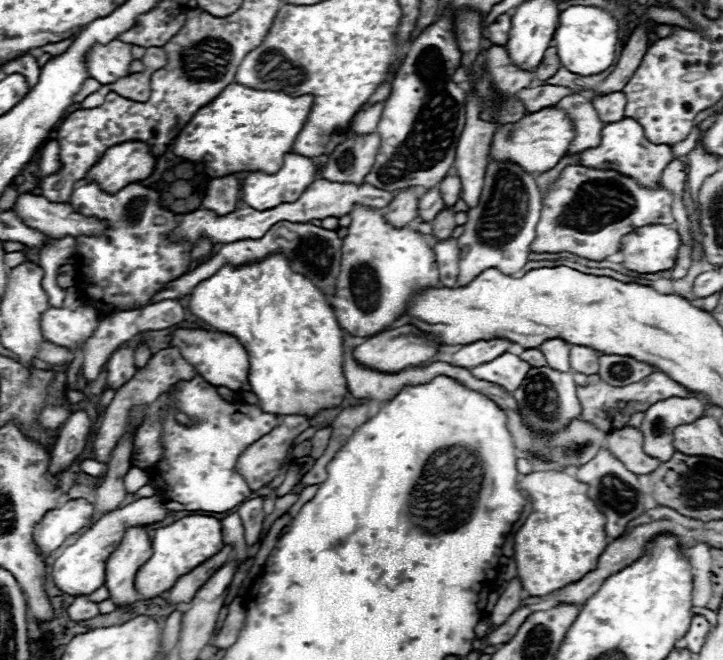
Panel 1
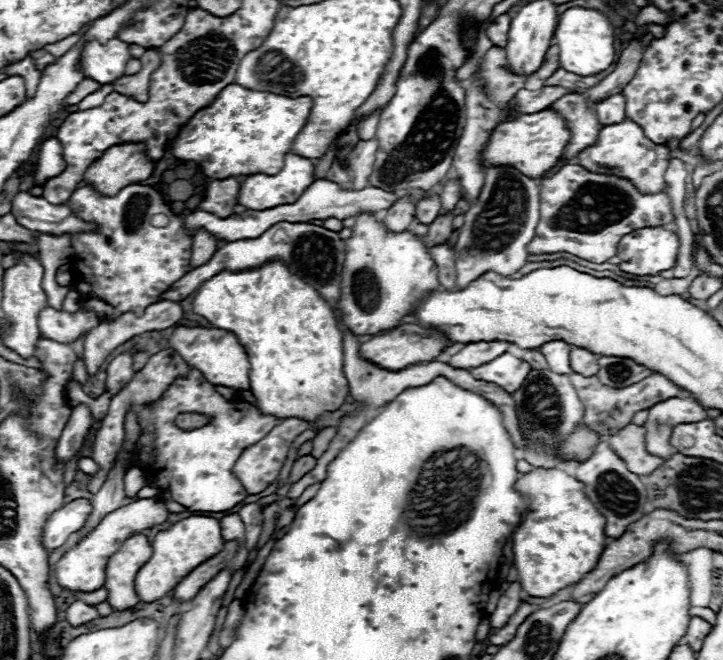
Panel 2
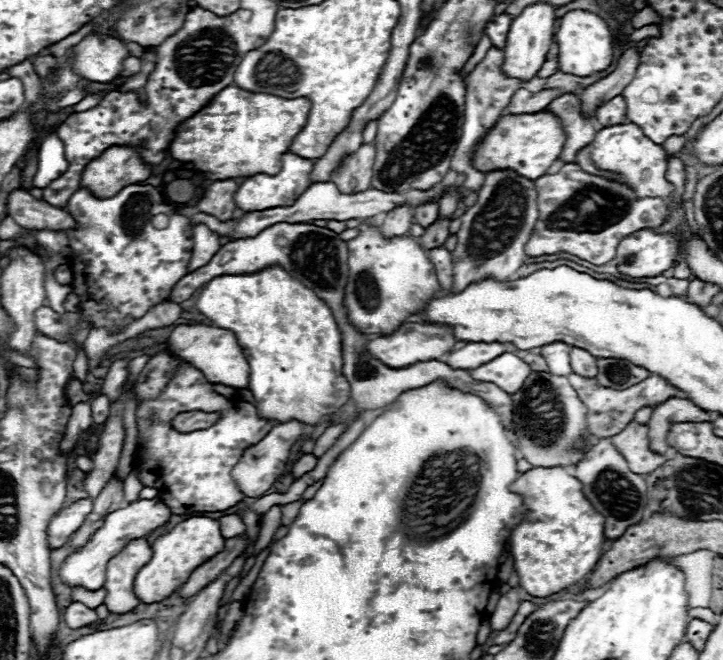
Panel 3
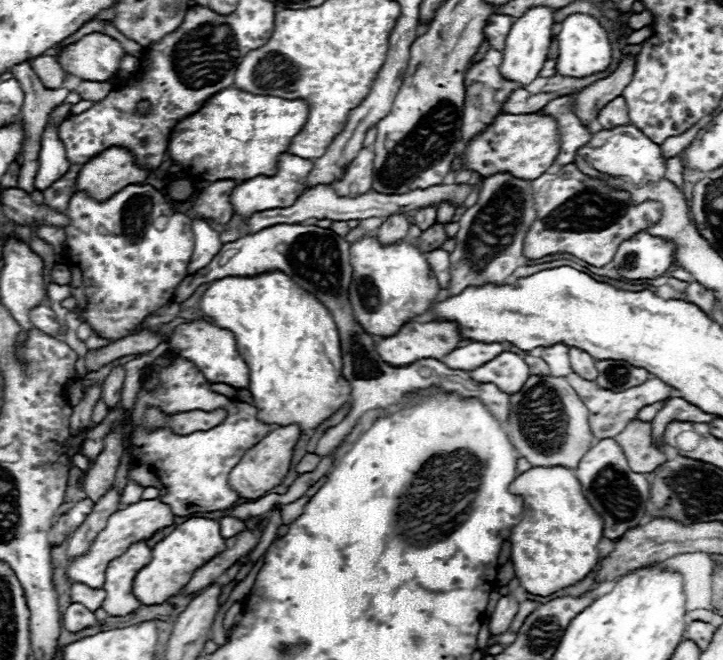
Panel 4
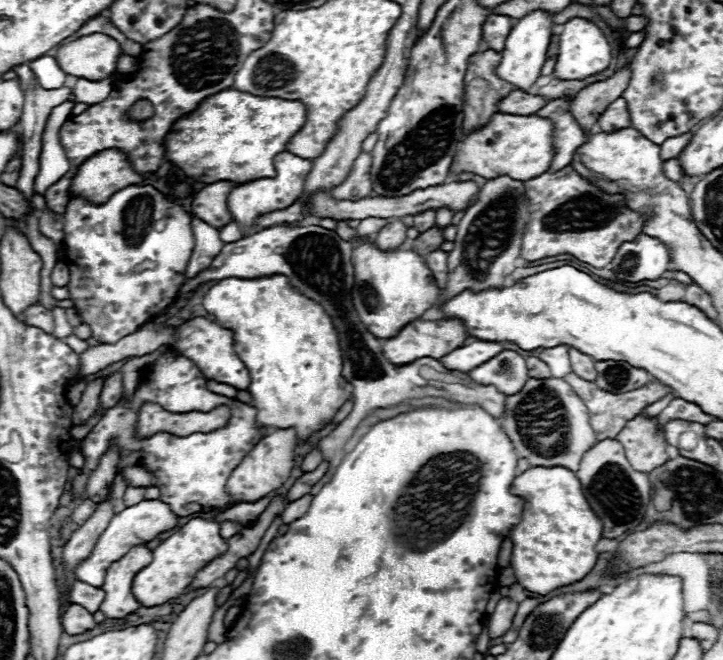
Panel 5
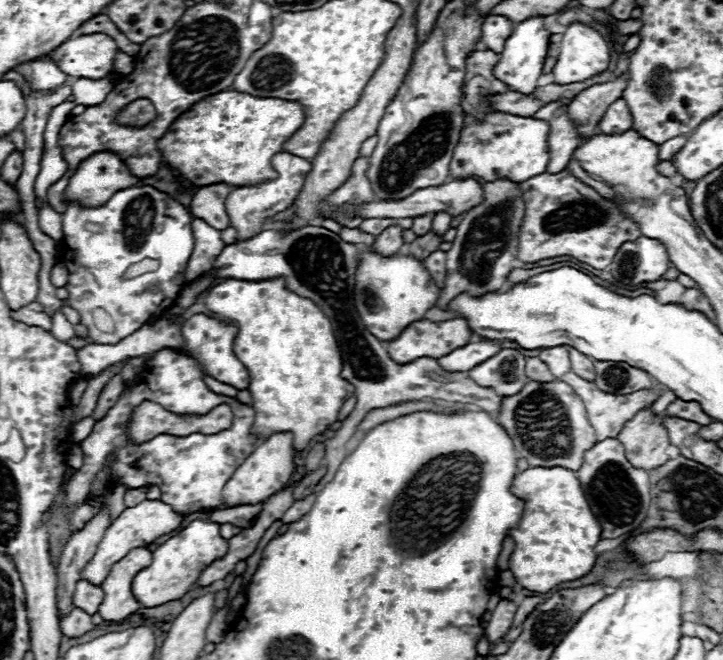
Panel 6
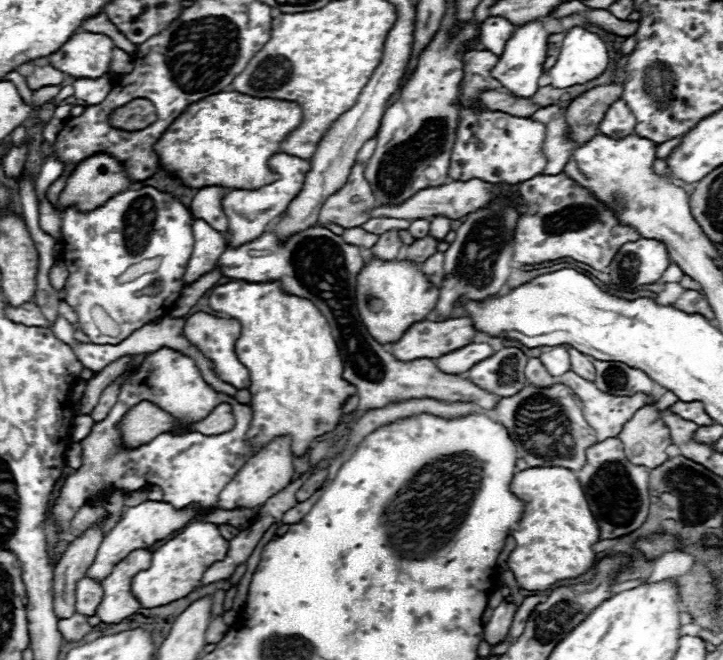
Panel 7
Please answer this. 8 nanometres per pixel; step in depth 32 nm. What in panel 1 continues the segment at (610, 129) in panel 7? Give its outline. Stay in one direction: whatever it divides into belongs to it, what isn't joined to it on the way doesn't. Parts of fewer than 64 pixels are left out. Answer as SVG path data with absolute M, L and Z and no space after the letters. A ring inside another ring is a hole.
M622 92L596 96L592 102L594 102L594 108L596 108L600 120L604 120L604 124L610 124L610 122L616 122L616 120L624 118L626 96Z

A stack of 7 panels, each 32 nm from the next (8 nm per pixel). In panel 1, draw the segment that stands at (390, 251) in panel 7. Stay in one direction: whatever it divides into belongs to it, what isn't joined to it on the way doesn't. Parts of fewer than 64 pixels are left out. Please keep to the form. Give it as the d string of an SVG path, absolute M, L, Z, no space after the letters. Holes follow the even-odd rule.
M406 188L386 208L386 220L394 228L404 228L418 216L418 194L418 188Z

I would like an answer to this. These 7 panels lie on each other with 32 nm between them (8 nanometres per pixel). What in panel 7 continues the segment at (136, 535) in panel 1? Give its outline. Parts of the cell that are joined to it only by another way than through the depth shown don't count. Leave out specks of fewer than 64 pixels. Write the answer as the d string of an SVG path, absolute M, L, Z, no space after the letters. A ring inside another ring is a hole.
M134 550L120 564L114 566L112 574L102 580L102 602L96 608L96 616L106 624L118 624L120 620L138 612L140 602L130 592L130 582L136 572L148 568L152 554L148 550Z

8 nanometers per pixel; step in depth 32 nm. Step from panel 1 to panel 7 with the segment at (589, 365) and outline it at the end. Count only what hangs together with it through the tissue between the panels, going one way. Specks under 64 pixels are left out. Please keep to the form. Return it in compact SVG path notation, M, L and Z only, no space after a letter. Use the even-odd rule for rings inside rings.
M570 348L570 364L572 364L572 372L576 372L578 376L584 376L584 380L594 380L596 372L594 366L590 362L590 358L582 352L578 352L576 348Z

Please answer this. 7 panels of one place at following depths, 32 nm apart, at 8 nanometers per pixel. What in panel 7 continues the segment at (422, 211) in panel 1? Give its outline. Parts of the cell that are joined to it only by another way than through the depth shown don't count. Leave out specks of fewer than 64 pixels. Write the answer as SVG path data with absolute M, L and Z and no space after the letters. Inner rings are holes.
M414 220L414 222L410 224L410 228L408 228L408 232L412 234L414 240L424 238L424 236L428 234L428 230L430 230L430 220Z

